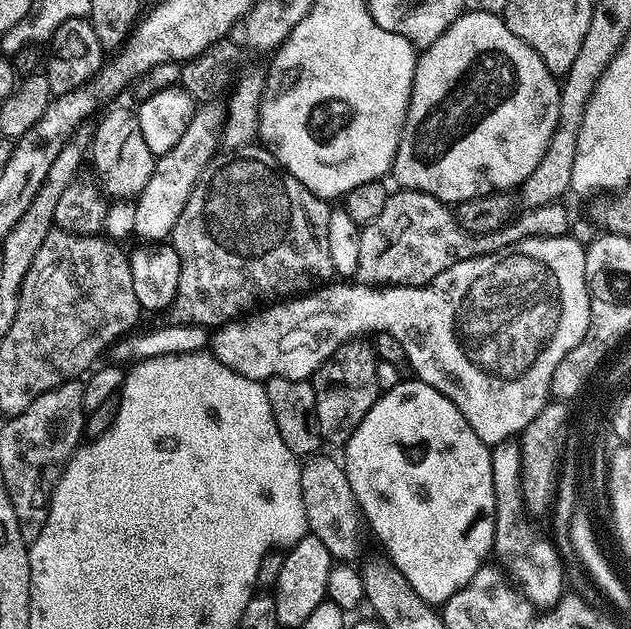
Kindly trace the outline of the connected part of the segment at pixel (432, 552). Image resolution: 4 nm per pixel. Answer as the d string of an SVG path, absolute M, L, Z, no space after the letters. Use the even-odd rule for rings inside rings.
M395 390L382 391L372 405L372 409L368 409L364 421L360 421L360 425L356 425L356 433L352 433L352 437L344 444L346 476L350 479L352 493L356 497L358 508L362 510L365 526L369 530L371 527L375 537L382 542L382 547L386 550L387 557L390 558L387 560L404 576L408 585L412 585L412 589L416 589L416 593L425 603L441 605L448 601L448 597L452 597L452 593L456 593L461 587L468 585L468 581L472 581L476 569L480 569L487 562L486 554L488 556L491 554L494 545L496 493L492 489L492 465L488 462L488 444L480 441L476 437L476 433L470 431L469 425L463 420L460 409L456 409L452 405L452 401L441 397L402 399L397 395Z

